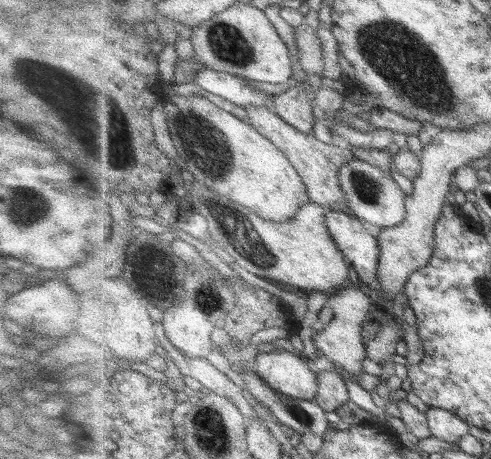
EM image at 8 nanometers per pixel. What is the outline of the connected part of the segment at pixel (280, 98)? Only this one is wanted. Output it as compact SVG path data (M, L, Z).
M298 84L284 93L276 95L274 98L274 110L280 118L284 118L288 124L305 132L313 134L314 122L314 105L316 100L308 98L305 87Z

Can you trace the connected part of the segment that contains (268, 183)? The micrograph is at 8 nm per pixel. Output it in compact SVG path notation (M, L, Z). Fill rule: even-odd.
M167 94L163 104L178 154L197 182L276 223L292 221L311 202L307 184L294 163L251 123L203 96Z

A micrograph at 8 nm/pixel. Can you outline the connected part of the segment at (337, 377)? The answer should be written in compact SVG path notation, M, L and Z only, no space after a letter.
M320 371L318 382L320 388L316 399L327 411L337 412L340 407L350 402L348 381L337 371Z

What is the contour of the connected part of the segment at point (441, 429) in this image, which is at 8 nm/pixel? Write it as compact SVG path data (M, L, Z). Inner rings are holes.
M431 407L426 413L434 437L459 443L470 433L471 426L452 411Z

